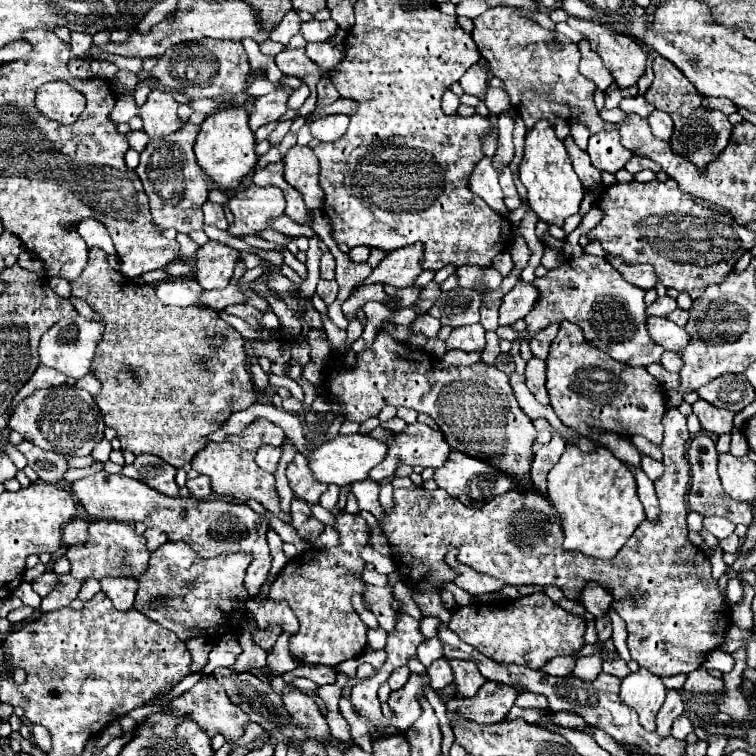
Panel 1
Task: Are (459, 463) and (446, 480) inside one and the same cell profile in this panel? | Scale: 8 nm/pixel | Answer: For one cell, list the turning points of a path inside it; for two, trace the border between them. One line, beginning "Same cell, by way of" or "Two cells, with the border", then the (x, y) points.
Same cell, by way of (457, 475)

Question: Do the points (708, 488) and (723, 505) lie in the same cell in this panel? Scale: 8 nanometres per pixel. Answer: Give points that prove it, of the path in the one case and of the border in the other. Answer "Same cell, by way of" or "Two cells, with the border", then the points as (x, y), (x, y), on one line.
Same cell, by way of (714, 498)

